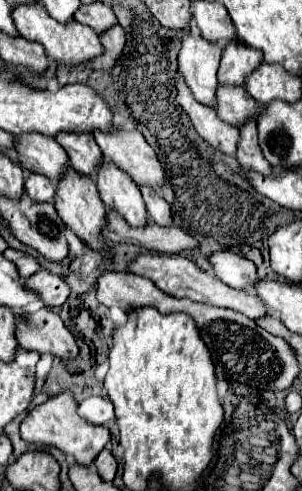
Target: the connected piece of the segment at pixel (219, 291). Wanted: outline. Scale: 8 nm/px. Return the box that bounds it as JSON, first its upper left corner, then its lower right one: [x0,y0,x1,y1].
[129,255,269,321]

